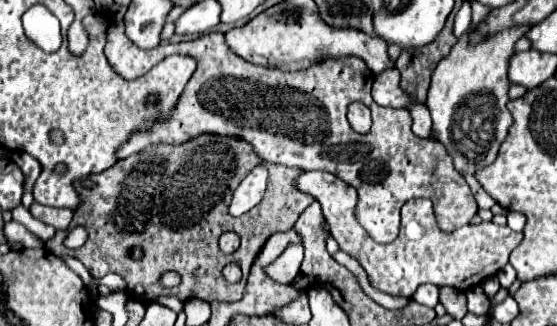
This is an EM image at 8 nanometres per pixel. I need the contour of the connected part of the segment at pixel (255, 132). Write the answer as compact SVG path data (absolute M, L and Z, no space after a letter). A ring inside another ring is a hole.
M210 32L196 40L184 42L184 54L192 56L198 62L196 72L186 84L186 90L168 122L156 124L152 130L136 132L120 150L120 158L128 158L154 144L180 146L188 140L198 138L200 134L218 134L240 138L248 142L254 154L268 164L294 166L300 170L328 170L348 184L352 184L360 194L368 192L368 208L356 208L356 220L360 226L380 244L388 244L398 236L400 208L412 198L430 198L434 202L434 212L440 230L452 232L470 222L476 214L476 202L470 194L470 186L464 176L452 170L452 158L444 154L444 146L436 140L418 138L410 126L412 118L408 110L384 108L372 100L372 72L360 58L338 58L324 60L302 72L280 72L272 68L262 68L250 62L244 62L240 56L228 52L222 32ZM350 102L364 102L372 108L372 130L368 134L358 134L350 128L346 120L346 108Z

